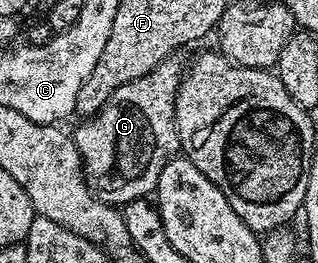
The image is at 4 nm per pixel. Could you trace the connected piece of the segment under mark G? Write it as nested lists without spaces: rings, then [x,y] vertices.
[[[168,57],[161,65],[145,73],[145,77],[137,77],[118,87],[98,113],[84,118],[80,122],[83,124],[73,131],[77,153],[83,162],[83,176],[87,178],[87,188],[102,203],[122,205],[134,199],[147,199],[154,192],[161,169],[165,169],[167,162],[180,150],[179,130],[175,127],[175,98],[183,81],[185,67],[176,59]]]

